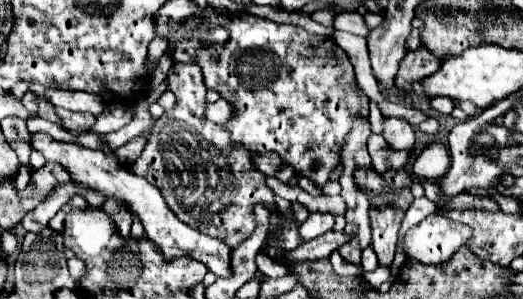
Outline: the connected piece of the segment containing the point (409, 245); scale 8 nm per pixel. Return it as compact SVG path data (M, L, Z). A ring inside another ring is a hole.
M429 214L403 236L403 252L421 264L441 264L467 244L469 228L443 214Z

